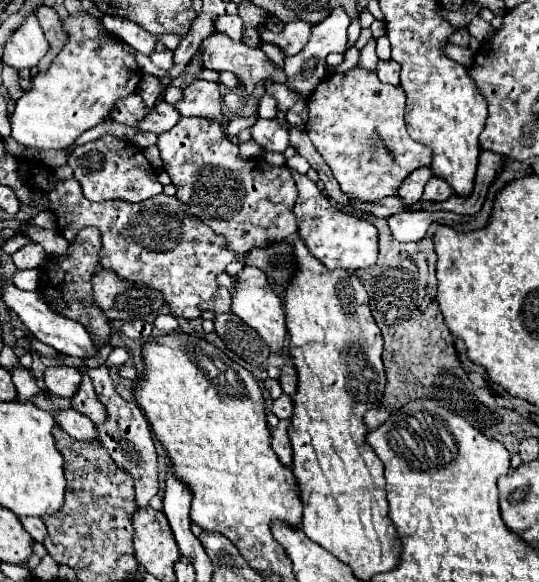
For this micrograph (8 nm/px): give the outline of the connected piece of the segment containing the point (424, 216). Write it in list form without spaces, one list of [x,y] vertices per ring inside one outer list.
[[[401,212],[387,218],[387,224],[395,240],[417,242],[421,236],[425,236],[429,224],[439,220],[461,220],[461,216],[451,212]]]

